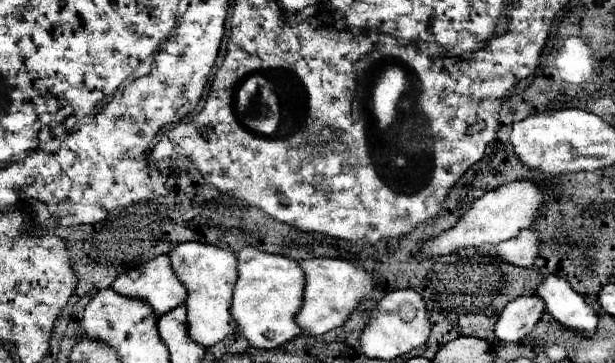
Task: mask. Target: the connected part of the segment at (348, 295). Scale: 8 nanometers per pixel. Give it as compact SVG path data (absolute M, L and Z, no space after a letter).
M313 257L299 261L301 271L305 273L305 291L303 291L303 303L297 311L297 325L301 329L301 335L323 335L335 327L341 327L347 319L347 315L369 297L373 291L373 285L377 281L375 275L363 271L361 267L355 267L351 261L345 259L331 259L331 257Z

